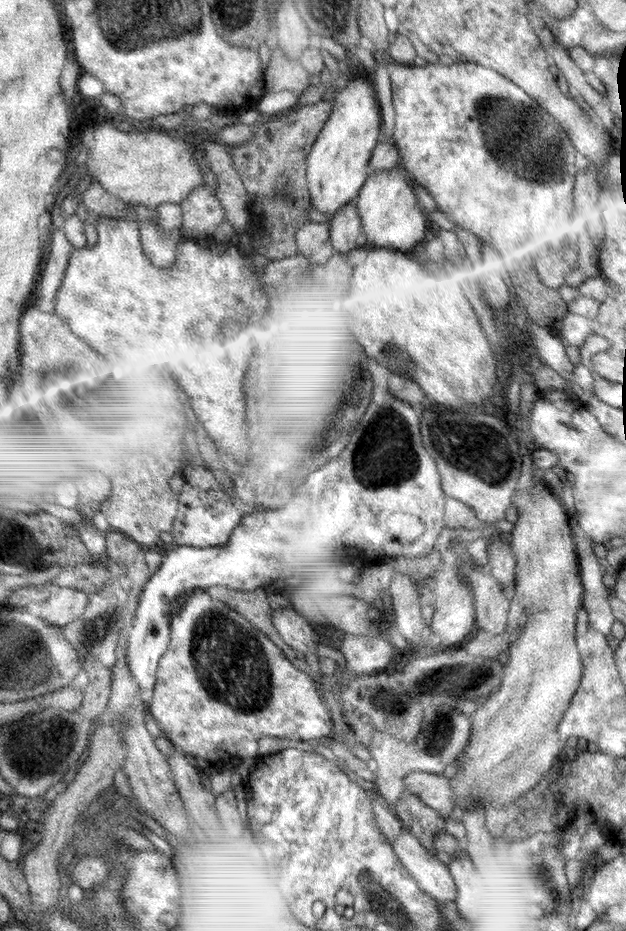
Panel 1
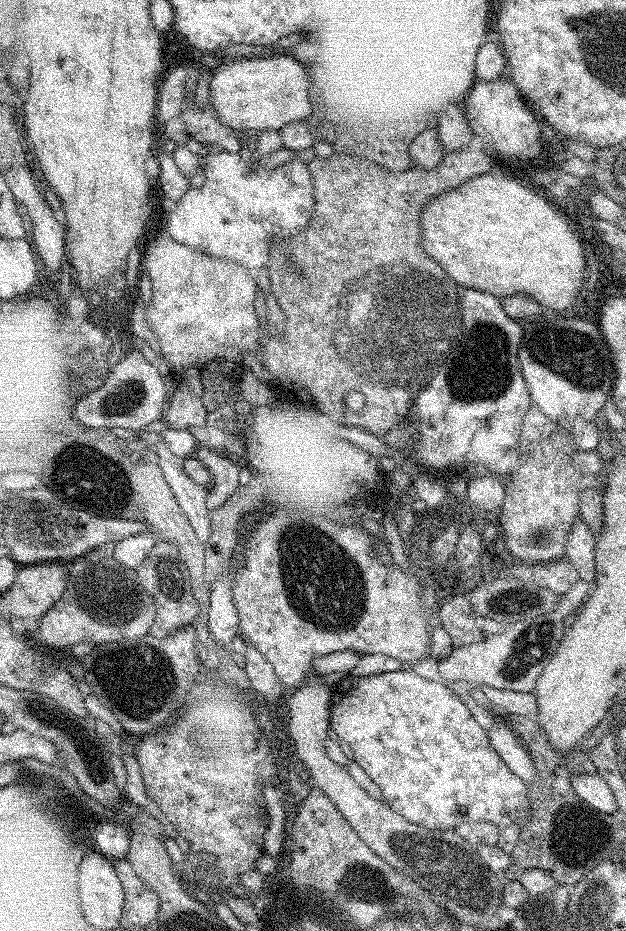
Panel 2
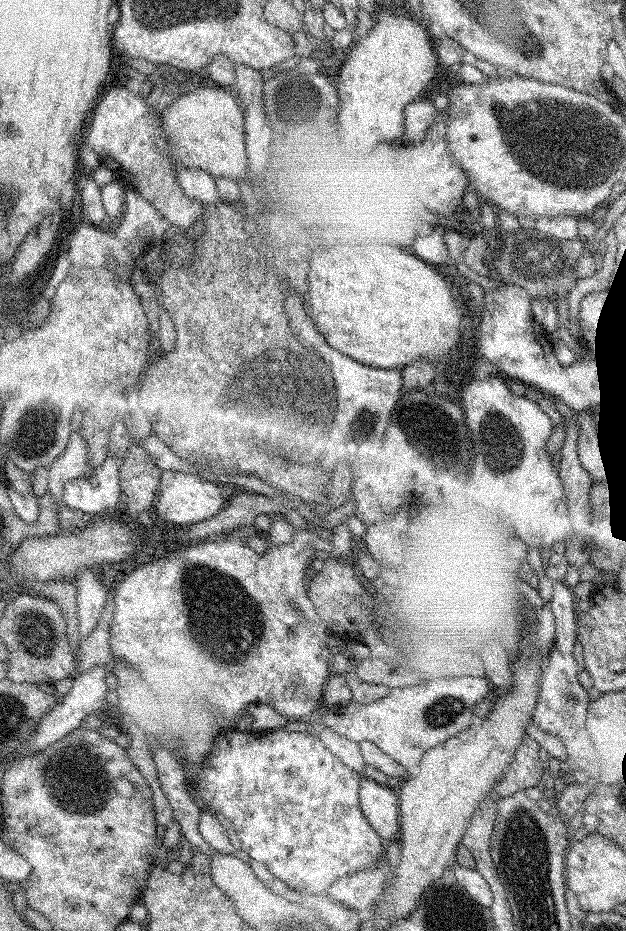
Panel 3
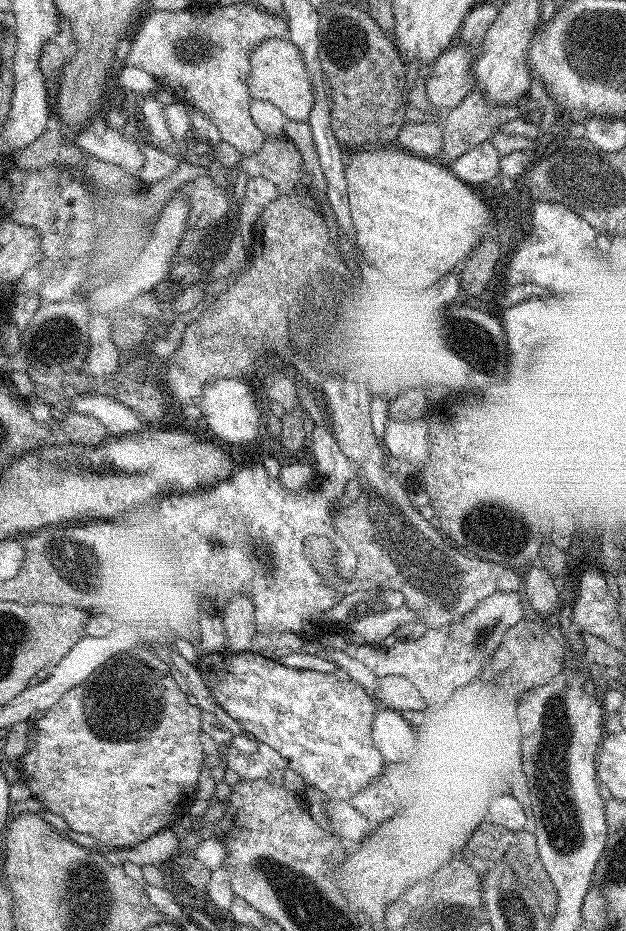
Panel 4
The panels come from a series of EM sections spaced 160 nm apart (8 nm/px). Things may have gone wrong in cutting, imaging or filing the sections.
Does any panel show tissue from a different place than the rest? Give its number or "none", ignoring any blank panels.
none

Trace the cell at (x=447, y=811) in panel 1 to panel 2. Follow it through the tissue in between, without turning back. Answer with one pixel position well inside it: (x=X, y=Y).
(x=516, y=703)

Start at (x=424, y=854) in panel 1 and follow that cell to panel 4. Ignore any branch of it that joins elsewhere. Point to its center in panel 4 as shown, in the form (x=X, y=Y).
(x=399, y=741)

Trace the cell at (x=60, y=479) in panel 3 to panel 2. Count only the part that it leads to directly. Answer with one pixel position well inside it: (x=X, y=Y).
(x=192, y=498)

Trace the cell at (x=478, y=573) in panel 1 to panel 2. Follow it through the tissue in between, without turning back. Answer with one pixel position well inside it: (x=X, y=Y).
(x=580, y=543)

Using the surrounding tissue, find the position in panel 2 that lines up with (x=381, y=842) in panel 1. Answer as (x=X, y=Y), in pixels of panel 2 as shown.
(x=496, y=755)

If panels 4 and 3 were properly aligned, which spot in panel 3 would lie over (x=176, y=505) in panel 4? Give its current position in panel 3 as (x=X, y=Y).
(x=131, y=576)

